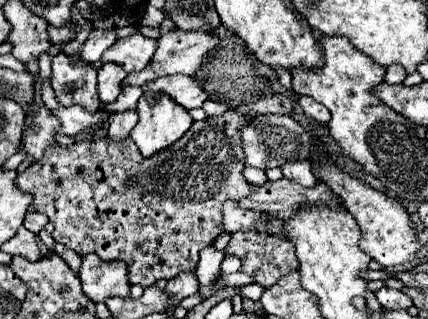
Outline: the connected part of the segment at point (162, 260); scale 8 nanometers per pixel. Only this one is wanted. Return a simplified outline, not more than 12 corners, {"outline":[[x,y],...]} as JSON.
{"outline":[[195,121],[135,141],[55,145],[19,175],[53,239],[127,265],[193,271],[221,205],[255,191],[241,131]]}

